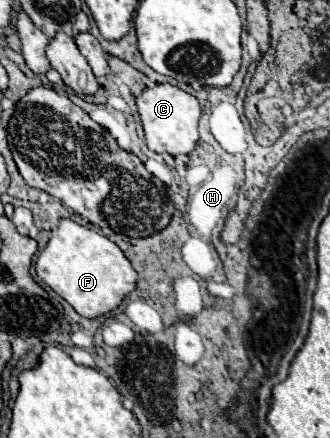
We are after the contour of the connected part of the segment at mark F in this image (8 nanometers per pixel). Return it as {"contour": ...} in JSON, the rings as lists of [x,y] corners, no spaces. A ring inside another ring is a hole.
{"contour":[[[61,218],[55,234],[47,246],[37,254],[37,276],[63,300],[67,300],[77,314],[85,318],[97,318],[115,310],[121,300],[135,290],[137,274],[121,248],[109,238],[75,224],[69,218]]]}

